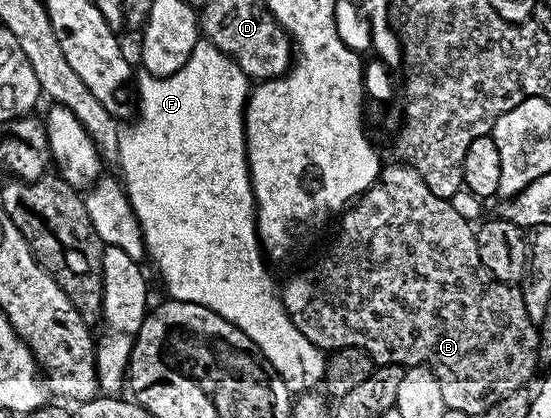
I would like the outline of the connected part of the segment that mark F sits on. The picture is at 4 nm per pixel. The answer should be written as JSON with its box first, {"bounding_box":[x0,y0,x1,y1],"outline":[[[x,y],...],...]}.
{"bounding_box":[117,40,327,396],"outline":[[[206,40],[198,42],[186,64],[169,77],[155,78],[146,72],[140,73],[140,75],[140,78],[139,75],[137,78],[137,113],[133,120],[128,121],[120,129],[117,166],[123,169],[121,182],[125,187],[126,196],[131,202],[132,212],[142,230],[146,253],[159,265],[159,274],[163,277],[168,292],[171,293],[168,295],[177,302],[201,304],[205,308],[217,312],[217,316],[221,316],[232,322],[237,328],[241,328],[241,332],[245,332],[245,336],[249,336],[249,340],[253,340],[253,344],[257,344],[264,359],[272,369],[279,373],[285,388],[291,391],[292,395],[298,396],[304,392],[314,391],[325,376],[327,354],[309,340],[305,340],[305,336],[301,336],[301,332],[297,332],[293,320],[289,320],[280,295],[277,293],[277,286],[271,283],[271,278],[267,275],[267,266],[263,263],[264,251],[261,249],[259,229],[255,226],[255,197],[251,191],[251,170],[247,167],[247,141],[243,131],[243,109],[247,106],[249,79],[230,56],[223,54],[213,43]]]}

